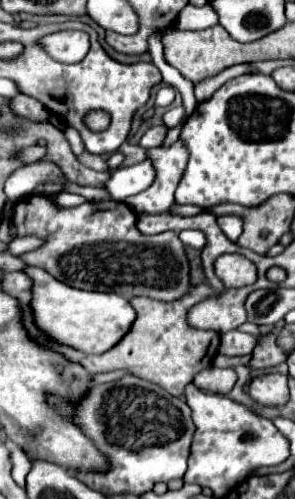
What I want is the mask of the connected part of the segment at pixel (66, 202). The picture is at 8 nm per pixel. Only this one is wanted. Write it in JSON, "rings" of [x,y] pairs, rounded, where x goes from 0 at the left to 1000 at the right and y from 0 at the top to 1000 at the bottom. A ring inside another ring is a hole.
{"rings":[[[210,383],[183,395],[183,407],[203,415],[203,419],[237,419],[237,415],[264,415],[278,407],[292,407],[292,399],[278,399],[271,391],[251,391],[251,387],[231,387],[231,383]]]}

